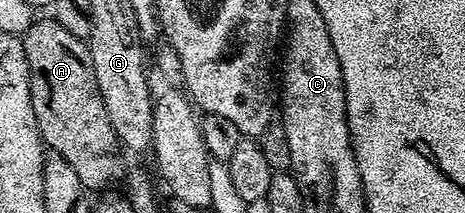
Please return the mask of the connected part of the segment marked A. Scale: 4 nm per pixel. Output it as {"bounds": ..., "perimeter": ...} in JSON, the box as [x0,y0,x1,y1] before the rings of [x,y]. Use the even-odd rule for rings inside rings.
{"bounds":[22,17,126,193],"perimeter":[[[51,17],[37,18],[32,28],[24,32],[22,42],[28,62],[30,97],[45,148],[53,155],[60,155],[62,161],[68,162],[70,169],[78,173],[78,181],[82,181],[89,192],[95,193],[103,187],[112,187],[119,179],[121,182],[126,175],[125,156],[114,133],[114,125],[110,125],[110,117],[106,117],[106,105],[102,105],[102,93],[98,89],[98,77],[94,77],[94,65],[87,42],[62,29],[62,25],[58,25],[58,21]]]}

